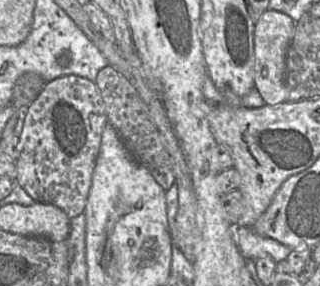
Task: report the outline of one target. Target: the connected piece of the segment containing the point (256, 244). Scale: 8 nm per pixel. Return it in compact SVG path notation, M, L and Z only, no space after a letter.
M240 226L234 230L236 243L246 259L270 257L276 263L287 260L292 249L284 244L257 234L252 227Z

